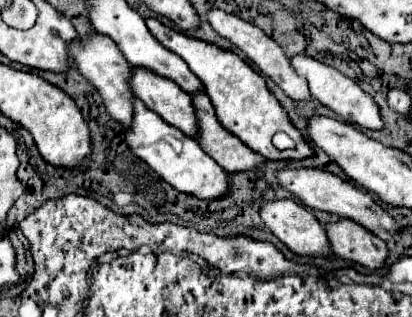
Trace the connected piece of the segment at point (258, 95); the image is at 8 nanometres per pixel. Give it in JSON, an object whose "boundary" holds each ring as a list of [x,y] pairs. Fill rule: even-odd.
{"boundary":[[[146,18],[146,26],[148,26],[150,34],[162,46],[166,46],[174,54],[178,54],[188,64],[188,68],[200,78],[208,98],[212,100],[212,106],[216,110],[218,120],[222,122],[222,126],[228,132],[236,134],[240,140],[246,142],[246,146],[250,146],[254,152],[258,152],[258,154],[262,154],[264,158],[270,158],[270,160],[290,160],[290,158],[302,160],[306,156],[312,156],[312,150],[310,150],[306,138],[290,122],[290,118],[288,118],[286,110],[280,106],[280,102],[270,94],[264,78],[260,74],[256,74],[240,56],[236,56],[230,50],[222,50],[222,48],[218,48],[210,42],[186,36],[182,32],[176,32],[176,30],[164,26],[162,22],[154,20],[154,18]],[[276,132],[286,132],[296,142],[296,148],[278,150],[272,144],[272,136]]]}

